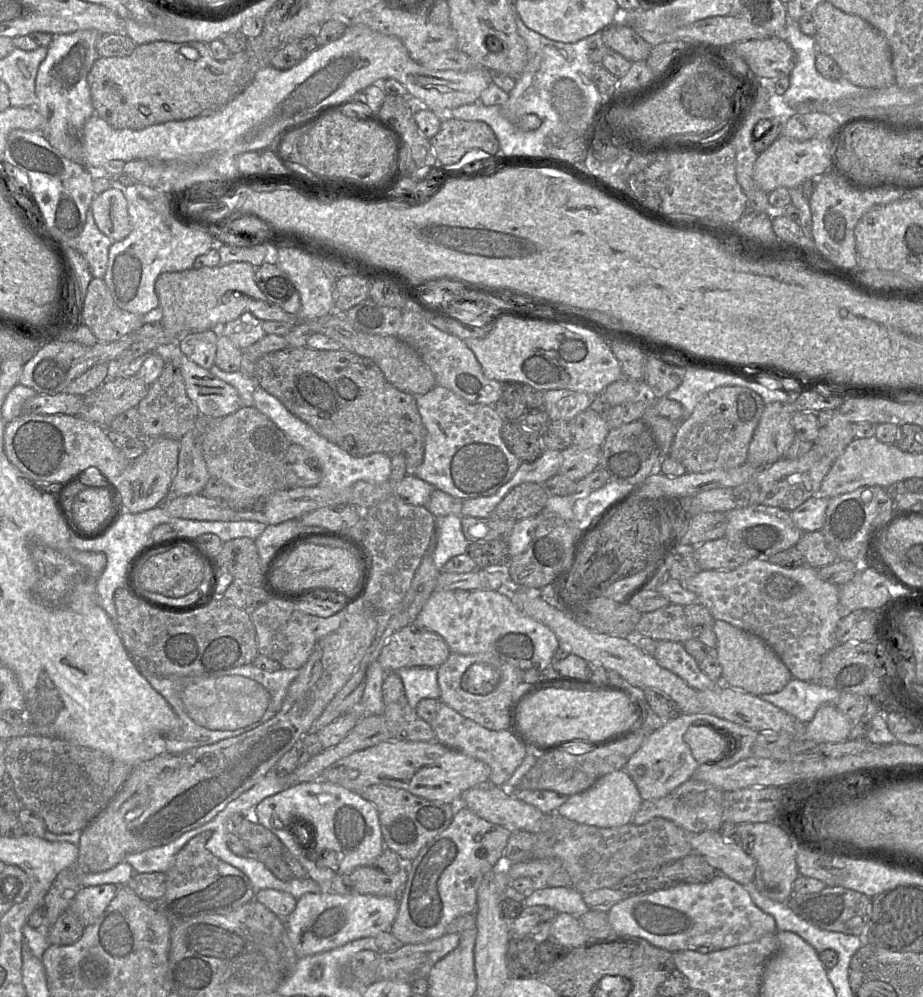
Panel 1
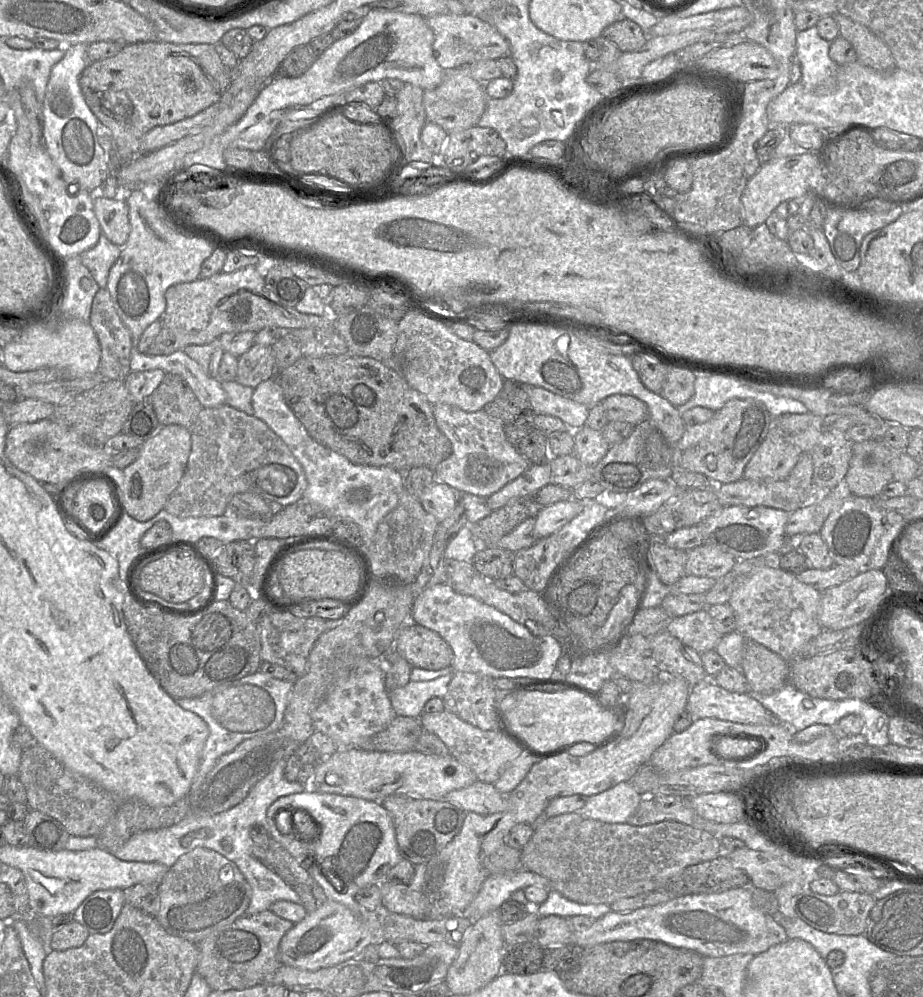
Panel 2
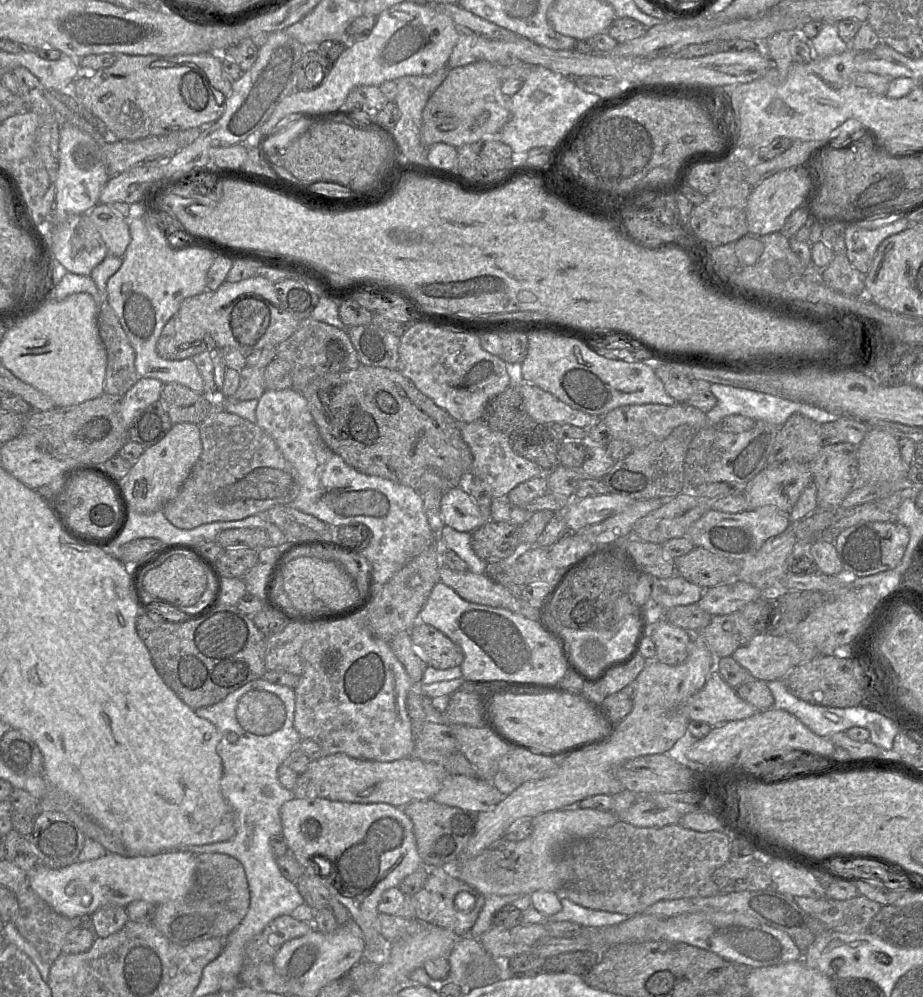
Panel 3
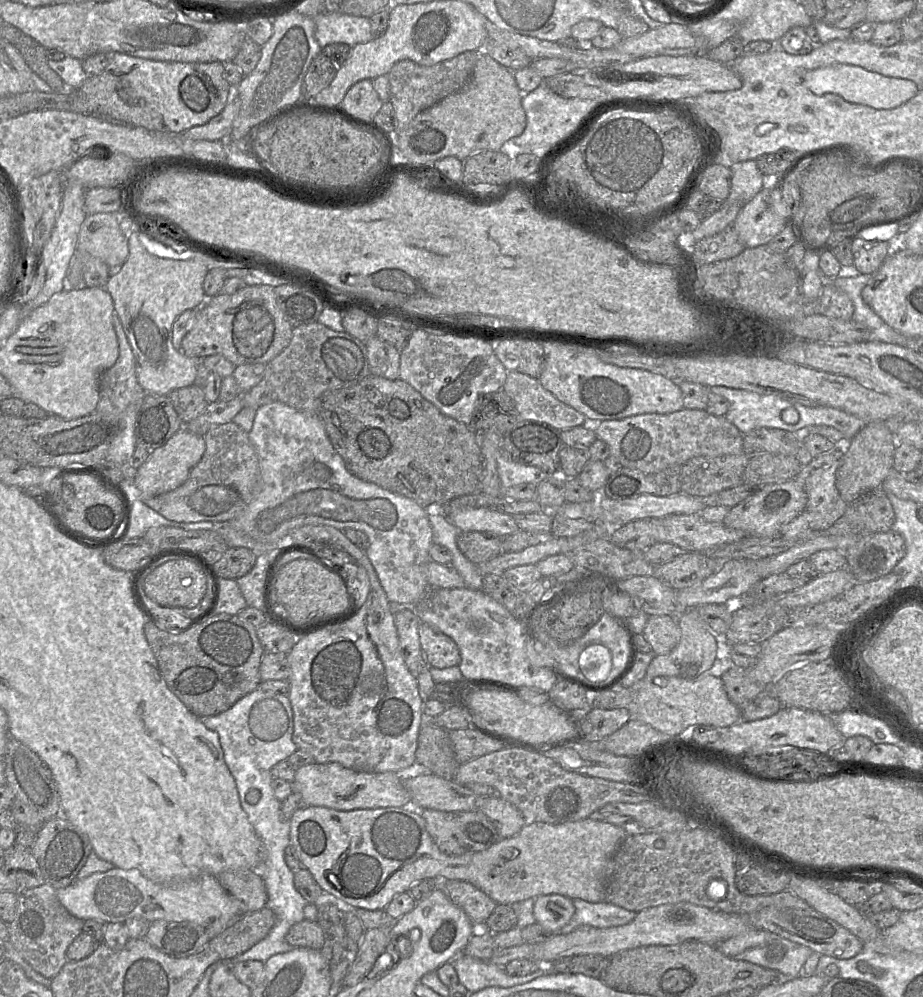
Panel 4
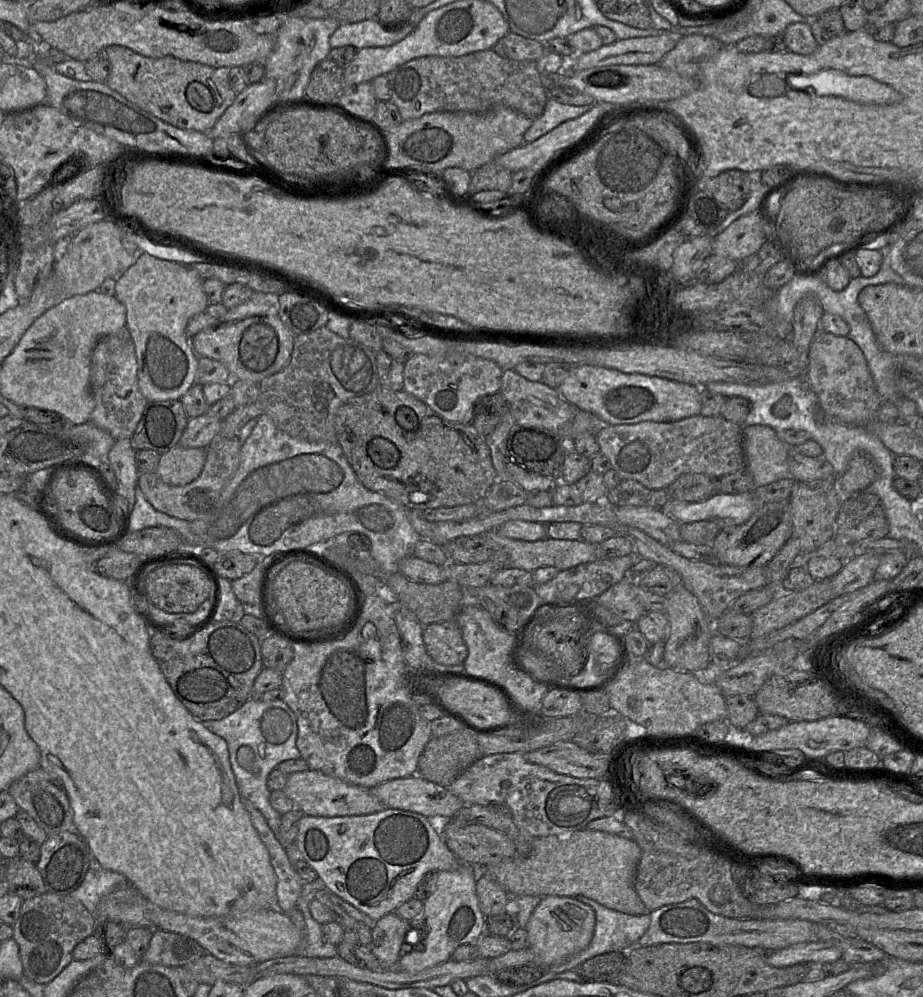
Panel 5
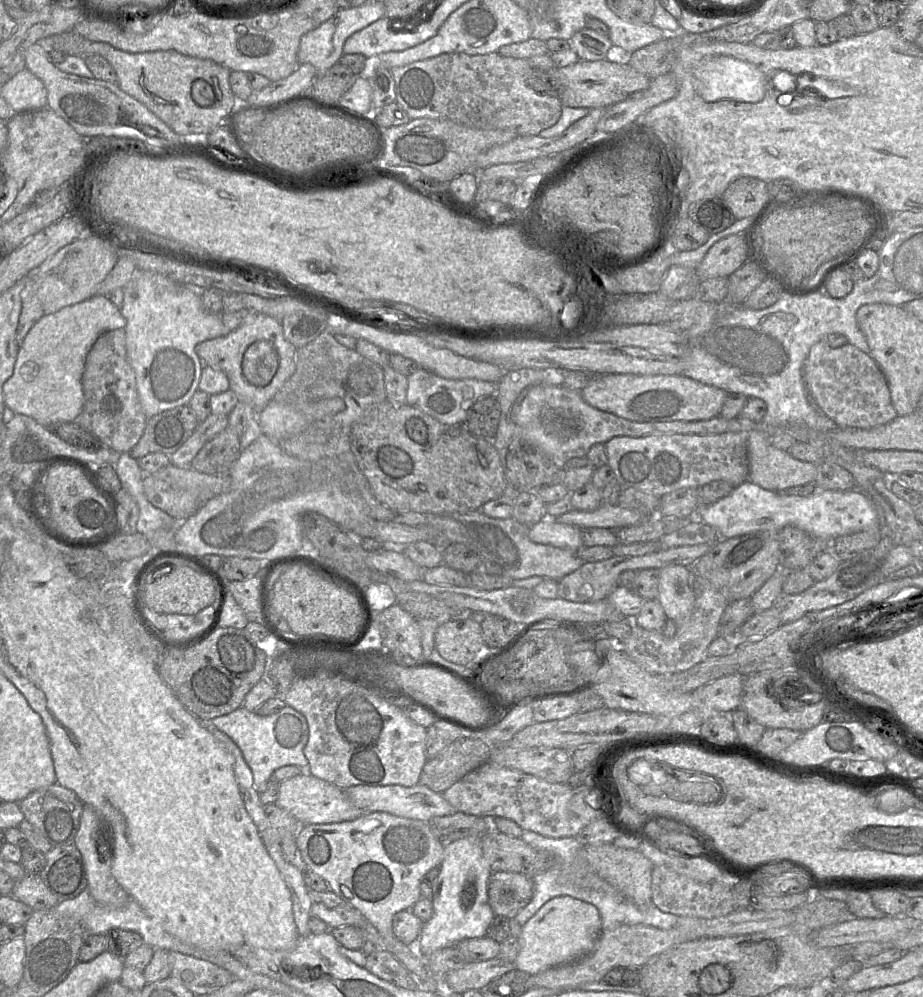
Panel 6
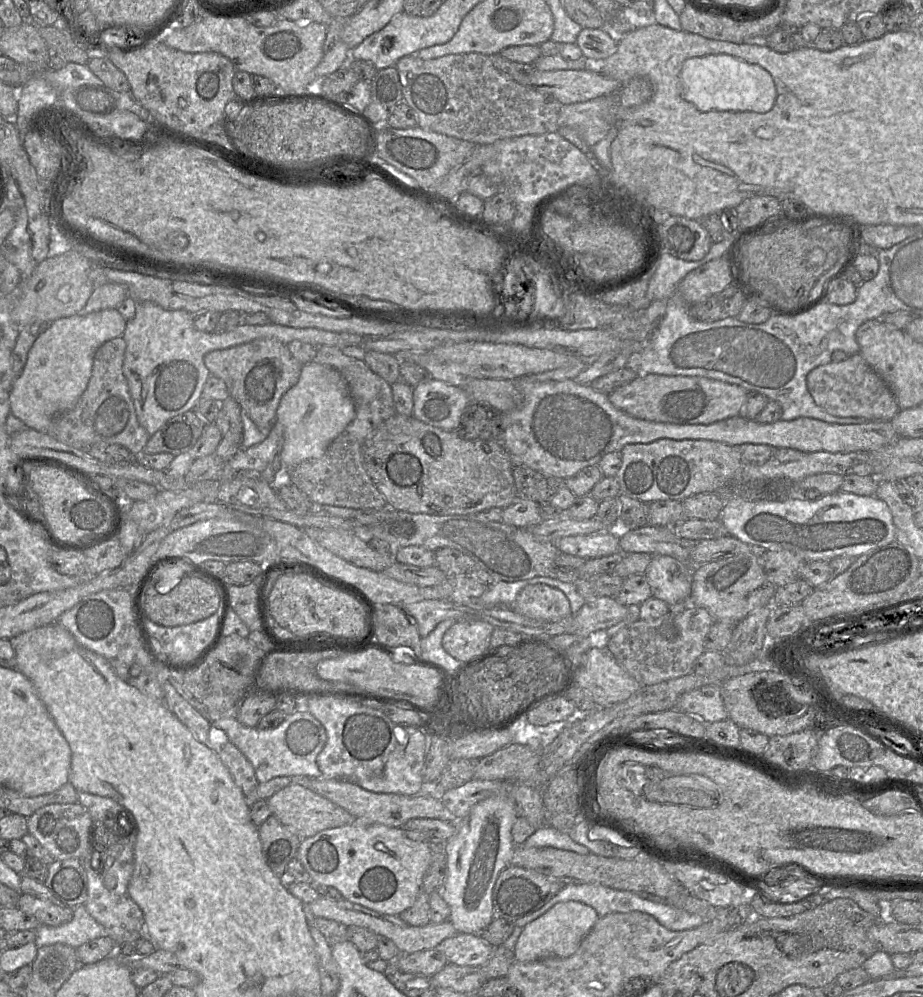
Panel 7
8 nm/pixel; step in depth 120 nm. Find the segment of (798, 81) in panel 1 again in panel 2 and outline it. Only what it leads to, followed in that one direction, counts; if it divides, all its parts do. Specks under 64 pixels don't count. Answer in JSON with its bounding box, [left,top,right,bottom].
[795,28,839,90]

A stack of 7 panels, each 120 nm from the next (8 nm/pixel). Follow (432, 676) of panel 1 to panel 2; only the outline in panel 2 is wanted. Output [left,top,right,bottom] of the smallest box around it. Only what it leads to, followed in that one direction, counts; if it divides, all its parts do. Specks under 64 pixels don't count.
[388,674,452,718]

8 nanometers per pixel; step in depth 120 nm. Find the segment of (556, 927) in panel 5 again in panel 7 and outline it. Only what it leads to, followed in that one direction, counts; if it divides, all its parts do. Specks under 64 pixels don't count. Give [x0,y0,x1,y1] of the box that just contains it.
[513,902,598,962]

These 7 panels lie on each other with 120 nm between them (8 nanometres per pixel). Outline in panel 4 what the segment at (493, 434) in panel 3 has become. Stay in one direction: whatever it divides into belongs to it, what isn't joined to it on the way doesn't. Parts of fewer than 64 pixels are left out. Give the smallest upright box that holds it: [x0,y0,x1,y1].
[497,446,549,489]

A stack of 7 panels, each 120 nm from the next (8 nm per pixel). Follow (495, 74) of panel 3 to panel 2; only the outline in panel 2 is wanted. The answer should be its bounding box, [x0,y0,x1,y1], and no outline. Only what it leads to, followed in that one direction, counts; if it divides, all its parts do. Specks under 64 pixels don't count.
[423,67,487,133]

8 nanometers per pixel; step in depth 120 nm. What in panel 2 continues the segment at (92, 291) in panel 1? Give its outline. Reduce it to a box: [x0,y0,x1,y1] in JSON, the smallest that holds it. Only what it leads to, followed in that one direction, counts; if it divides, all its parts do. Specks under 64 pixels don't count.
[89,288,131,380]

